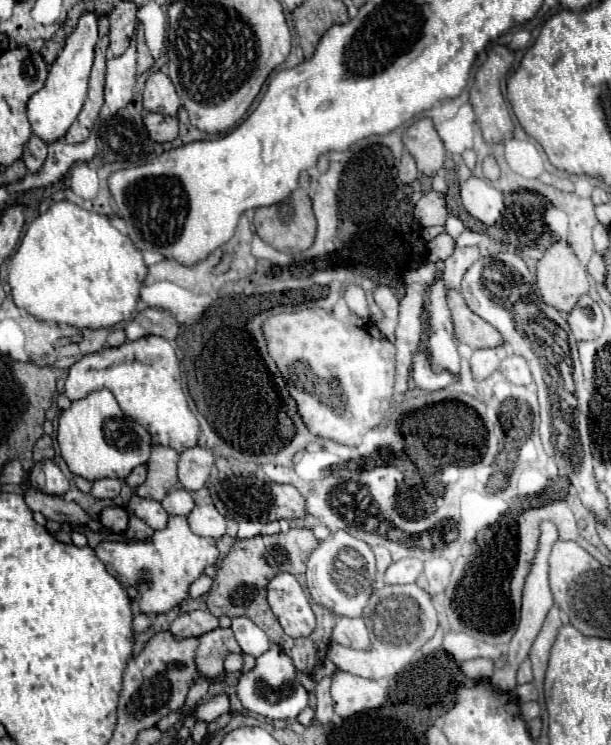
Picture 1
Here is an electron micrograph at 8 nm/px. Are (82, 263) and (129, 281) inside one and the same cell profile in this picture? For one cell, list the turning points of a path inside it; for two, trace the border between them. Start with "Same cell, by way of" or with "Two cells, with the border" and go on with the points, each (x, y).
Same cell, by way of (113, 259), (131, 278)

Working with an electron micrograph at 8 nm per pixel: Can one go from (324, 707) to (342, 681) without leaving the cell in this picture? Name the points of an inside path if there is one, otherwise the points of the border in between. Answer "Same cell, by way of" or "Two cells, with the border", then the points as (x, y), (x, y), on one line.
Two cells, with the border (330, 676), (332, 679), (330, 694), (332, 697), (334, 714), (336, 717)

